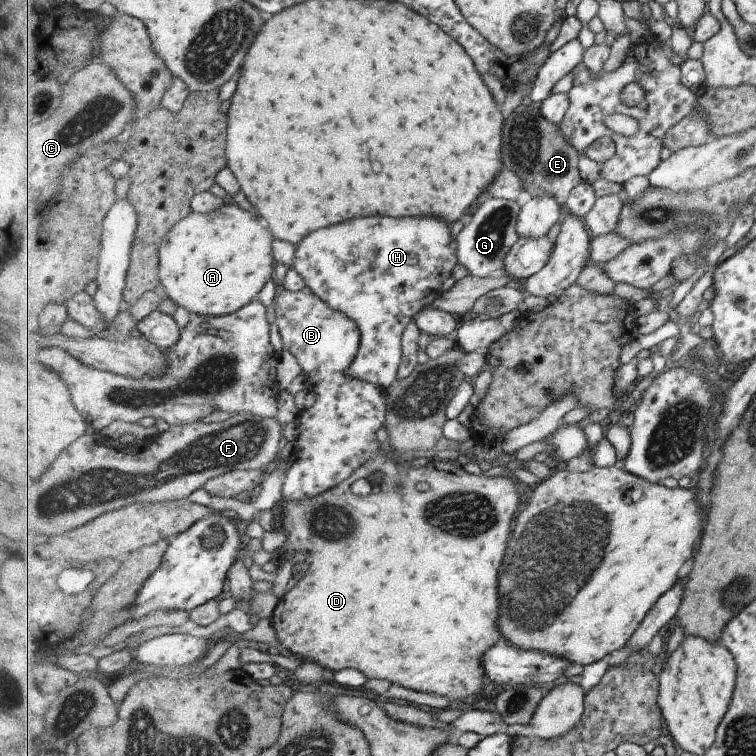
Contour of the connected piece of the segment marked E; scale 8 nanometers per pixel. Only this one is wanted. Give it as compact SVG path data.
M532 102L529 106L520 104L515 108L506 119L504 135L505 170L519 176L531 196L552 193L565 207L571 192L584 180L578 166L580 154L570 144L569 138L563 138L560 124L550 123L542 116L542 102Z

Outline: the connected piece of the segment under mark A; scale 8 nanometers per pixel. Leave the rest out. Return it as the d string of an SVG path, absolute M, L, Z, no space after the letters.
M235 202L213 212L193 213L165 236L160 248L161 284L165 295L177 307L199 316L225 316L257 299L259 291L273 280L272 230Z

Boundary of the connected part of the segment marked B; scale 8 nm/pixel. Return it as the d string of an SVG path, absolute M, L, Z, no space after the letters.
M308 286L303 291L289 291L284 288L276 292L274 298L276 322L284 348L297 358L302 372L305 374L307 389L316 395L316 402L309 409L301 410L301 418L293 423L299 428L299 435L293 442L295 448L290 454L291 468L286 474L281 494L285 501L303 503L304 500L318 498L321 494L332 490L349 479L361 466L371 458L380 454L381 444L377 440L377 432L384 426L388 412L386 396L382 388L371 382L353 377L350 369L360 353L360 329L356 322L344 313L321 301Z

